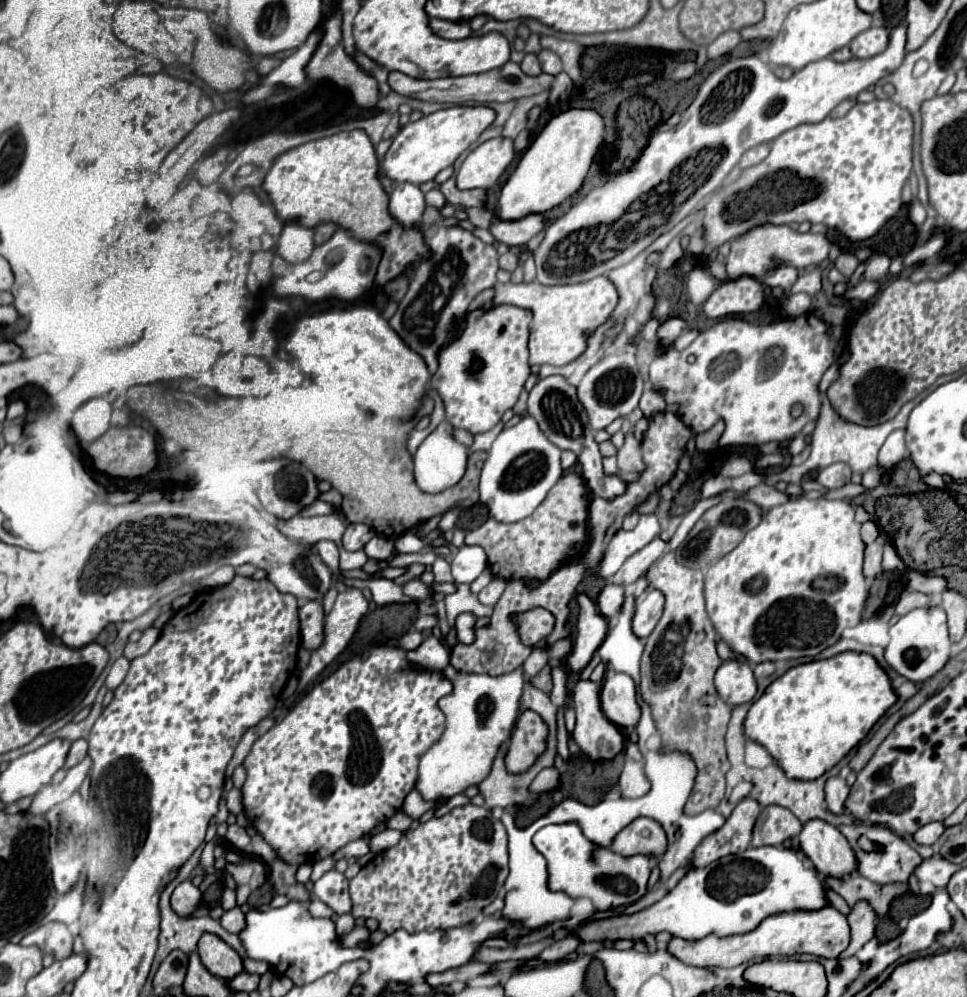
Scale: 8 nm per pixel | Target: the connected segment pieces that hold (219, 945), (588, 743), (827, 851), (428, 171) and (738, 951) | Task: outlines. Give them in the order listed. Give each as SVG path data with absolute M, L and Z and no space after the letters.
M203 934L199 938L197 954L201 956L203 966L217 978L227 980L227 976L235 976L235 972L243 972L243 962L239 954L215 934Z
M579 680L571 690L571 706L577 714L577 724L573 730L573 738L579 744L579 748L593 760L611 760L617 756L623 748L623 736L619 734L617 726L605 718L601 704L599 704L599 688L601 684L593 680Z
M813 818L799 832L799 848L823 876L843 878L855 872L855 854L843 834L825 820Z
M453 106L447 110L437 110L429 116L423 116L417 122L409 122L393 136L389 150L379 160L379 176L385 176L397 184L411 182L421 186L433 180L443 168L451 166L493 120L495 120L495 112L491 108Z
M823 906L821 910L793 910L767 916L755 930L733 936L707 936L707 940L687 942L673 938L667 950L685 964L691 966L723 966L733 968L753 958L771 956L793 956L793 954L815 954L821 958L837 958L849 946L849 924L847 918L835 906Z

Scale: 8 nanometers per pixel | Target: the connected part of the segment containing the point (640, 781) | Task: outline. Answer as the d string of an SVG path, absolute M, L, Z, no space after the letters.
M637 760L625 762L617 784L621 788L621 796L625 798L639 798L651 786L651 782L643 776L643 762L637 762Z

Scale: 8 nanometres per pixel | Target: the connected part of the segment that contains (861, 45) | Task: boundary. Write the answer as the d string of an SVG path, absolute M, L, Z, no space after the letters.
M869 28L861 32L855 40L851 40L851 52L855 58L871 58L881 54L889 44L889 30L887 28Z

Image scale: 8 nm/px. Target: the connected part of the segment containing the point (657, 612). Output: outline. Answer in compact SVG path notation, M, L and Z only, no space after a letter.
M649 590L645 600L641 604L637 604L637 608L635 608L633 622L631 622L633 634L639 636L641 640L645 640L653 632L661 614L663 614L663 594Z

